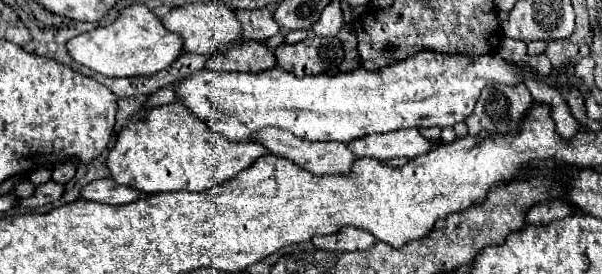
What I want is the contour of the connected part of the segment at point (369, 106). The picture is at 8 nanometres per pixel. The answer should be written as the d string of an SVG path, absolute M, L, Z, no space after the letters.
M423 50L413 58L403 62L391 64L379 72L369 72L365 68L357 68L347 74L337 76L305 76L295 78L291 72L271 68L259 74L251 72L215 72L215 70L199 70L193 76L181 80L177 94L181 96L183 104L201 120L205 120L215 132L223 134L235 142L247 142L249 136L261 128L277 126L281 130L289 130L297 134L297 138L309 138L309 142L351 142L355 138L363 138L367 134L385 134L405 128L445 128L455 126L457 122L465 122L481 90L491 82L503 84L517 84L523 80L523 74L517 66L507 64L497 54L483 54L477 58L469 56L443 56L437 52Z

